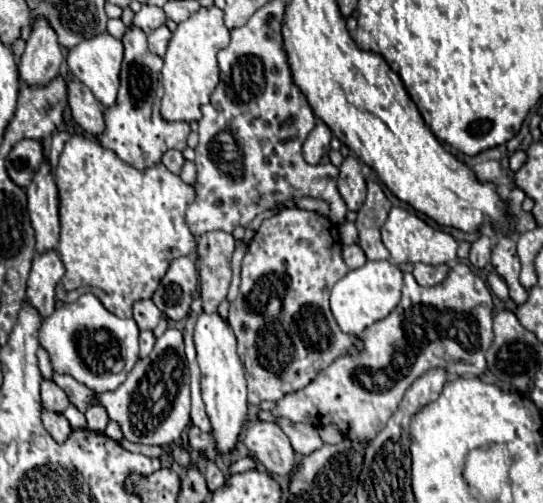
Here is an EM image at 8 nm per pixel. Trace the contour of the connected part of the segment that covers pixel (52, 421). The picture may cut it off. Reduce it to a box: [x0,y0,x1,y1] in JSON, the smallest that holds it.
[42,411,72,443]

